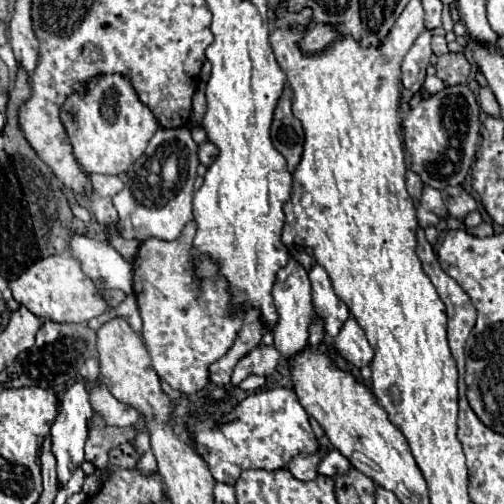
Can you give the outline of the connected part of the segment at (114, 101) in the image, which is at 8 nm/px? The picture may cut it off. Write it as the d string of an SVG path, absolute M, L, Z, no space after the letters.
M101 75L89 81L85 95L71 95L63 105L65 123L73 155L85 173L121 175L147 149L149 139L159 129L153 113L137 99L131 83L123 75Z

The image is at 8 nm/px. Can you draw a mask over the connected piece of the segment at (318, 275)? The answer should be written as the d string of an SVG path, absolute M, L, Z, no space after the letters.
M313 263L313 267L309 269L309 281L311 281L311 287L313 287L315 313L325 319L327 335L335 337L339 333L341 325L345 323L345 319L349 317L349 309L335 295L331 279L329 279L329 275L325 273L325 269L319 263Z

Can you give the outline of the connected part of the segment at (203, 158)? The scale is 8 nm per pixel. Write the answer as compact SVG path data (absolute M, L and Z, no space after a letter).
M209 141L199 143L199 161L201 161L205 167L211 165L211 161L215 159L215 155L217 155L217 147L215 147L213 143L209 143Z

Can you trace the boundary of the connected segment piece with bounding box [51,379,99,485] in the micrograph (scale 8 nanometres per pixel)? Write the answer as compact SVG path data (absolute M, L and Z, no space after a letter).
M93 379L93 381L77 381L73 383L67 393L63 395L63 401L61 401L61 407L59 407L59 415L51 427L51 439L53 439L53 455L57 459L57 479L59 483L67 483L73 475L73 471L85 461L83 457L83 445L85 445L85 439L87 439L87 423L91 421L91 415L93 415L93 407L89 405L89 389L93 389L93 385L97 385L99 379Z

